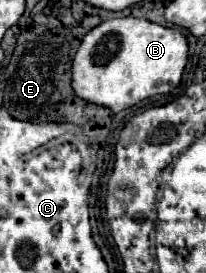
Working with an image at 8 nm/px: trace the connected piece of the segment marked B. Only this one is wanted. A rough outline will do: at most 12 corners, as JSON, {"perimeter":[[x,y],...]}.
{"perimeter":[[108,18],[84,36],[72,88],[120,112],[174,90],[176,26]]}

